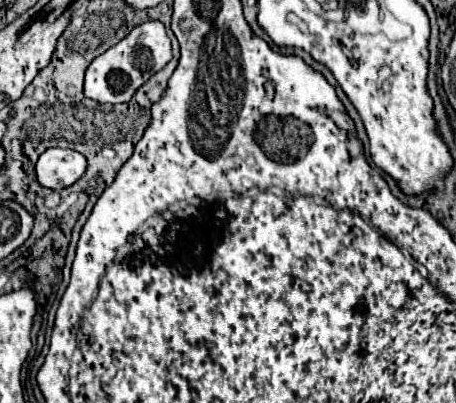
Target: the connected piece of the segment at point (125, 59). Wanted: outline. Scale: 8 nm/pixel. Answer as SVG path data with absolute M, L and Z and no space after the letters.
M150 20L140 26L136 26L126 38L122 38L116 46L108 48L104 54L92 60L92 64L86 70L84 80L84 96L92 98L96 102L128 102L134 92L158 70L162 70L172 60L170 52L170 38L166 34L166 28L160 20Z

